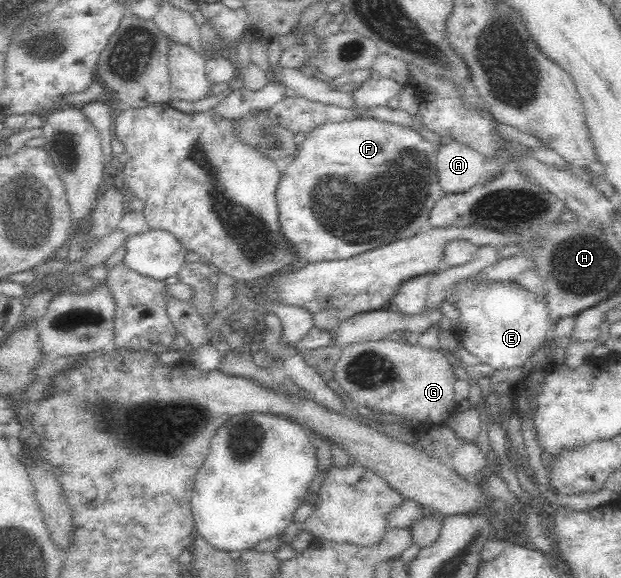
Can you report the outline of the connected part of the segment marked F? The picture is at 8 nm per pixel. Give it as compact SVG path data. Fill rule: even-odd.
M357 117L352 121L327 123L315 127L313 131L306 133L298 157L288 164L284 173L281 173L277 200L280 210L280 223L284 227L283 232L290 237L292 243L298 245L298 249L304 253L306 261L310 259L312 263L316 263L316 261L348 259L358 255L358 253L364 253L368 249L376 249L393 241L404 239L404 237L410 237L414 233L418 233L420 229L428 229L428 227L431 227L426 222L428 213L430 213L434 201L438 201L438 197L443 194L436 177L437 151L438 147L424 139L420 133L376 118Z

